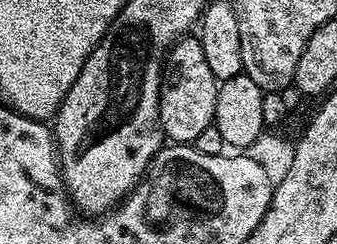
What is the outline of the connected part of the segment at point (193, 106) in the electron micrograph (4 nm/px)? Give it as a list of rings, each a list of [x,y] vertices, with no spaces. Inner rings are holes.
[[[185,36],[175,42],[166,55],[160,79],[160,128],[172,144],[192,144],[196,137],[216,121],[219,85],[206,64],[199,37]]]

